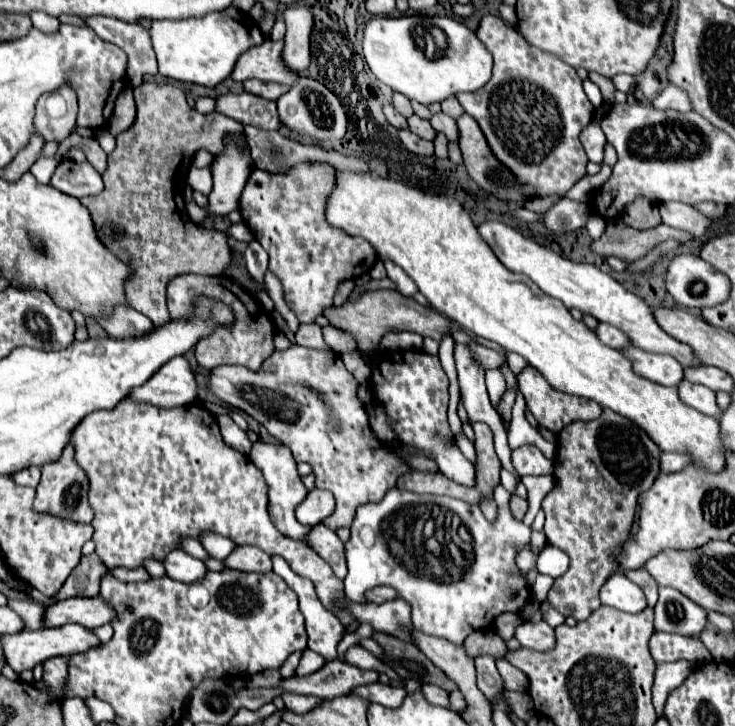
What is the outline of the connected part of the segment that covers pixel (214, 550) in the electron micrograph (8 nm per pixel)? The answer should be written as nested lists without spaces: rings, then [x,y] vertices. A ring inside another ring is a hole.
[[[203,534],[201,544],[213,558],[219,558],[219,560],[225,560],[231,554],[231,550],[237,548],[235,542],[229,542],[229,538],[221,538],[217,534]]]

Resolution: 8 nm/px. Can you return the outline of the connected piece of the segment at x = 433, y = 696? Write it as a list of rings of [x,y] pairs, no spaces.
[[[423,684],[423,694],[425,698],[431,702],[431,704],[437,704],[437,706],[447,706],[449,708],[449,700],[447,700],[447,692],[433,686],[433,684]]]

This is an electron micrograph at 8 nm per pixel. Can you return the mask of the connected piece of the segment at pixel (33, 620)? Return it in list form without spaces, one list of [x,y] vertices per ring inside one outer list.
[[[9,600],[9,606],[21,616],[25,628],[43,628],[43,608],[29,600]]]

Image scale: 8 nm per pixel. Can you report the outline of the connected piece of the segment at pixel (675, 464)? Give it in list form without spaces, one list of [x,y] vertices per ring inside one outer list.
[[[677,452],[661,454],[661,472],[671,474],[671,472],[683,470],[685,466],[687,466],[687,458],[683,454],[677,454]]]

